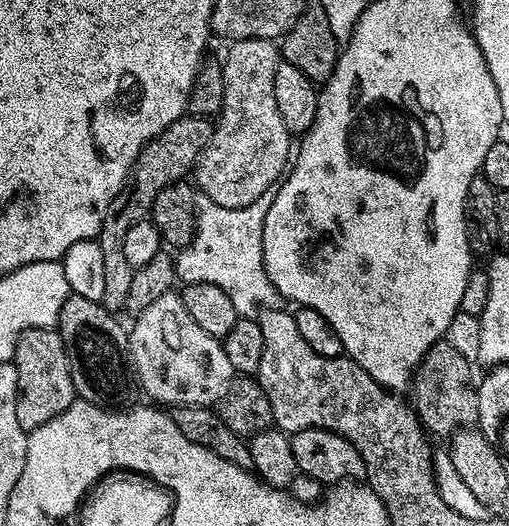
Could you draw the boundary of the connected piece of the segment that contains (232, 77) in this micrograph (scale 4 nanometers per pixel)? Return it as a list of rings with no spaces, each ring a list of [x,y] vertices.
[[[235,39],[227,47],[230,48],[222,63],[222,114],[217,116],[212,137],[194,163],[192,179],[197,190],[216,201],[216,205],[240,209],[252,205],[264,189],[275,186],[283,178],[292,159],[292,136],[284,129],[280,109],[276,109],[276,93],[272,90],[276,65],[280,62],[279,44],[273,39]]]

